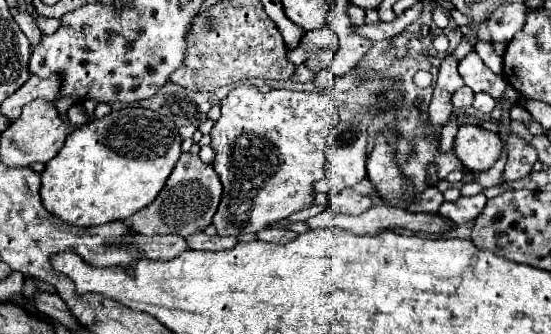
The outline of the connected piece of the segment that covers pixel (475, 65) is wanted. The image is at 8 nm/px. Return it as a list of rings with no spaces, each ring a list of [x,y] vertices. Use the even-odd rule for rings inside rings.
[[[472,51],[470,55],[466,55],[458,67],[460,71],[460,77],[464,79],[464,83],[474,91],[474,93],[480,93],[480,91],[486,91],[490,93],[496,101],[502,97],[504,89],[506,89],[506,79],[502,75],[496,75],[492,73],[484,61],[478,57],[476,51]]]

